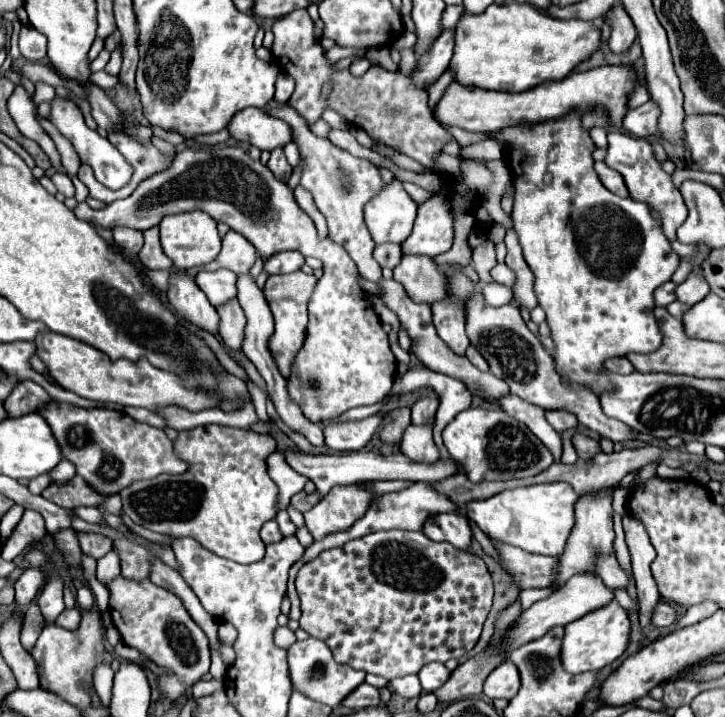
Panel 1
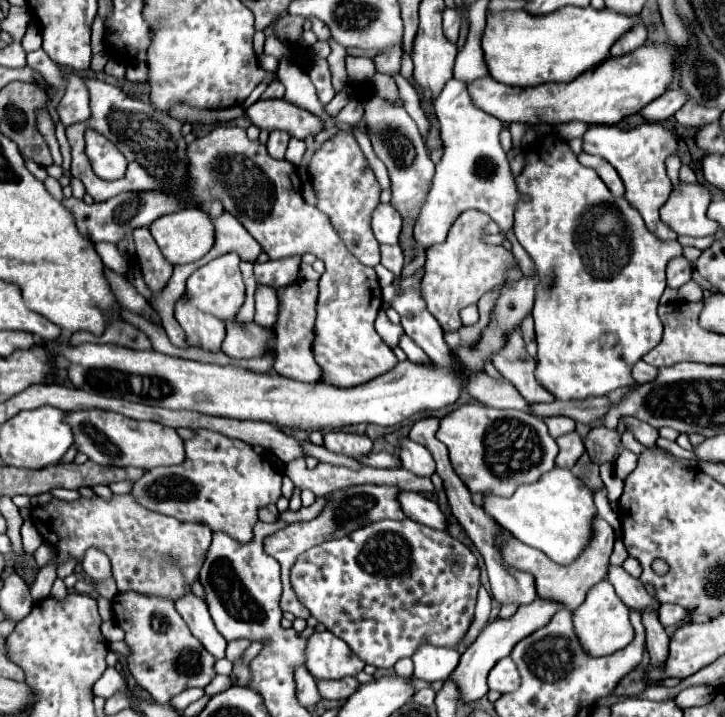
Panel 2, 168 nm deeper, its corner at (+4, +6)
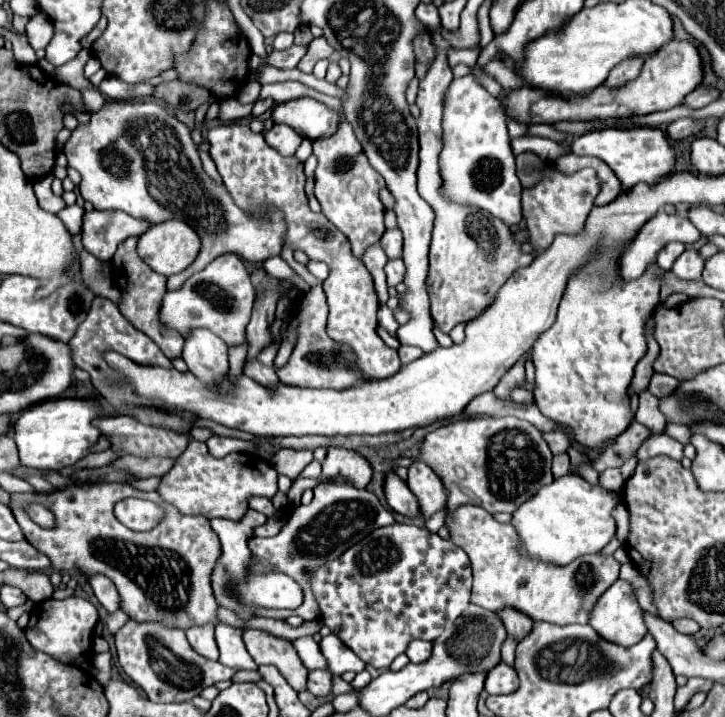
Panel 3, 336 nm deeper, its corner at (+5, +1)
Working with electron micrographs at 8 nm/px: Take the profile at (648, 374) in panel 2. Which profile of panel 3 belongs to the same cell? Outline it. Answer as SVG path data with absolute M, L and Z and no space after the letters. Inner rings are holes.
M652 374L648 390L650 390L654 396L662 398L662 396L672 394L672 392L676 390L676 386L678 386L678 380L676 380L676 378L666 376L666 374Z

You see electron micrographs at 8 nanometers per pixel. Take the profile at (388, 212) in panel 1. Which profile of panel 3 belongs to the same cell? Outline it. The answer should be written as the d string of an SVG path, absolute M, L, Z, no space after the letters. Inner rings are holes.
M398 228L386 230L380 240L380 246L384 248L388 258L400 258L402 256L402 232Z

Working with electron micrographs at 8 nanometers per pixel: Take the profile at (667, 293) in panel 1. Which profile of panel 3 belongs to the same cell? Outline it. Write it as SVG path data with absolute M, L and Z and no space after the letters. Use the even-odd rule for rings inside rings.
M684 250L684 254L674 262L672 274L680 280L700 280L704 268L704 258L696 250Z

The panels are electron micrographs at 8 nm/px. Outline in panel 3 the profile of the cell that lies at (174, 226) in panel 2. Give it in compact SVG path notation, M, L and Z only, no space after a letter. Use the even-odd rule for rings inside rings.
M180 220L150 226L138 240L138 254L158 274L172 276L190 266L200 252L200 236Z

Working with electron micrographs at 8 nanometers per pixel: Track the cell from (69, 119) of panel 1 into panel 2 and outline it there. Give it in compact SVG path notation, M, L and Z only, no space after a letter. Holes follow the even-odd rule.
M87 133L87 155L91 159L93 171L101 179L117 179L125 175L125 157L121 157L121 151L99 133Z

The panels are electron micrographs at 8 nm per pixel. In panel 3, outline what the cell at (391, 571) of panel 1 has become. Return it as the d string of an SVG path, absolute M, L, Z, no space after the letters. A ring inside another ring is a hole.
M392 524L392 526L378 528L378 530L370 532L366 538L362 538L356 546L348 548L340 558L336 558L332 562L326 562L324 566L318 566L312 572L312 592L316 594L316 602L322 610L322 624L326 624L330 628L330 632L336 634L350 650L354 650L354 654L360 660L364 660L366 664L370 664L374 668L390 668L392 660L396 656L404 654L406 648L408 648L408 642L412 642L412 640L430 640L430 642L436 640L442 634L444 626L450 626L468 608L470 590L472 590L472 568L470 568L470 560L468 560L466 552L462 548L458 548L452 540L444 540L438 534L432 534L430 530L418 528L414 524Z

